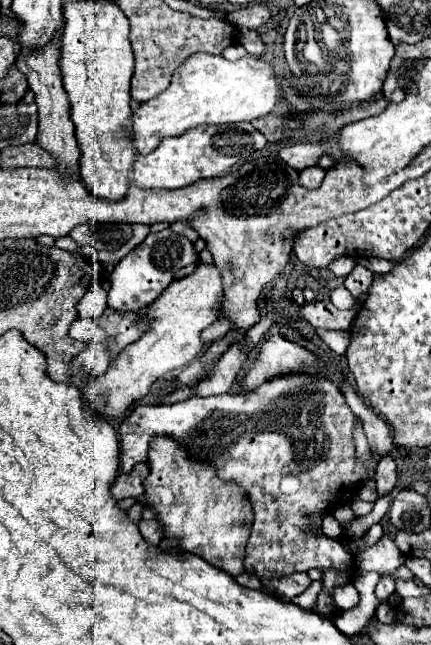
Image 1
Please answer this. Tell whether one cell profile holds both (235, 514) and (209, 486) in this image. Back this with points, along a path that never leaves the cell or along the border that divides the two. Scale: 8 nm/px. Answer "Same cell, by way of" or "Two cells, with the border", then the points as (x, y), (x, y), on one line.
Same cell, by way of (211, 511)

